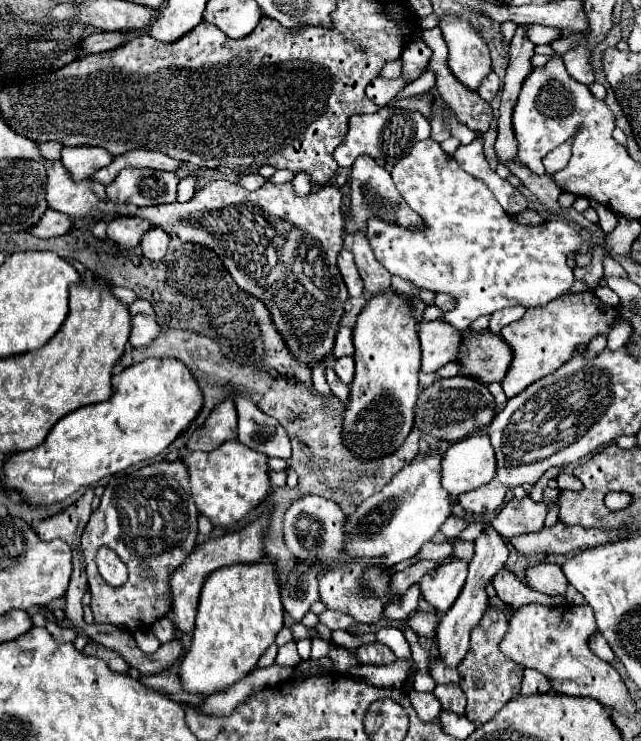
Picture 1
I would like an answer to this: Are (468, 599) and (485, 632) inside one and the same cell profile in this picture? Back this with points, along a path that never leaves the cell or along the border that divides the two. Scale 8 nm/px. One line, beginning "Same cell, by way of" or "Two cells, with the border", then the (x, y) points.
Two cells, with the border (457, 668), (471, 647), (472, 629), (480, 624), (489, 606)

